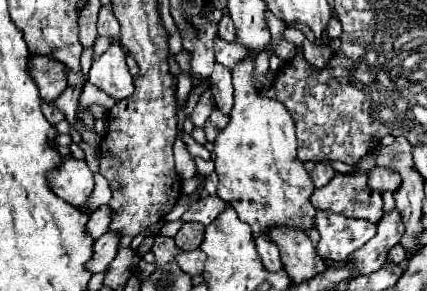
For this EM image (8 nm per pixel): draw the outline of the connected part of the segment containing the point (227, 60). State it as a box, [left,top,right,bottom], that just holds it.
[214,36,248,68]

